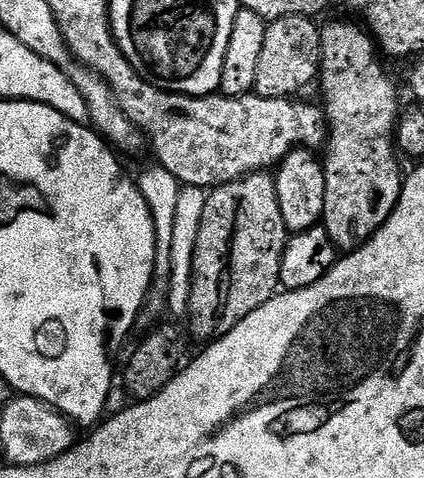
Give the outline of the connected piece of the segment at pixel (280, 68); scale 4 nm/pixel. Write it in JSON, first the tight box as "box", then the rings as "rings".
{"box":[255,16,320,100],"rings":[[[306,16],[282,17],[269,23],[266,43],[258,61],[258,82],[255,95],[263,100],[287,100],[296,98],[308,83],[319,77],[320,70],[320,28],[315,19]]]}

